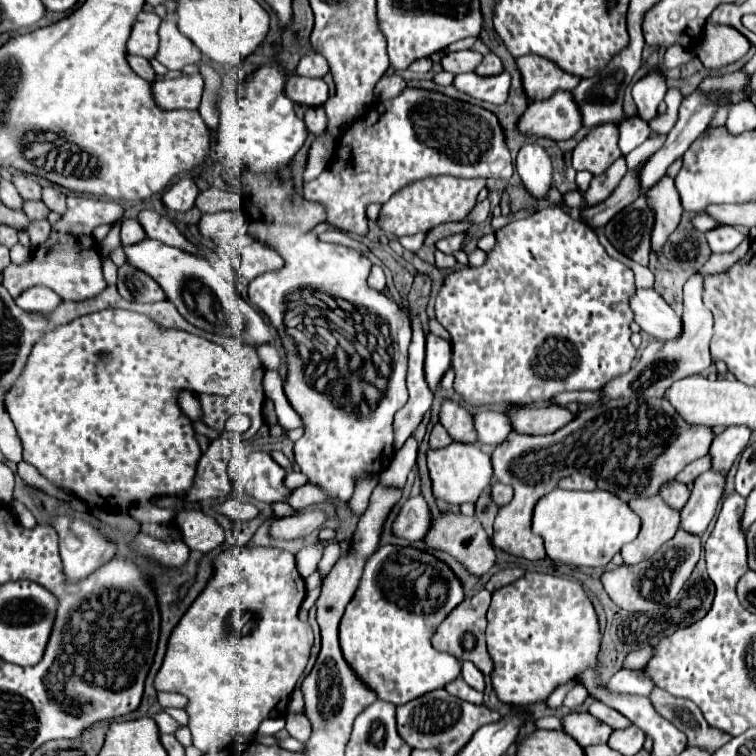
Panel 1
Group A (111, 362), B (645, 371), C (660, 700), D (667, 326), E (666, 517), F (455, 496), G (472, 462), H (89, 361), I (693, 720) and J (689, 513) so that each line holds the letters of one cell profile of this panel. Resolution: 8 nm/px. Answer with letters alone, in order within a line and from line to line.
A H
B
C I
D
E
F G
J

